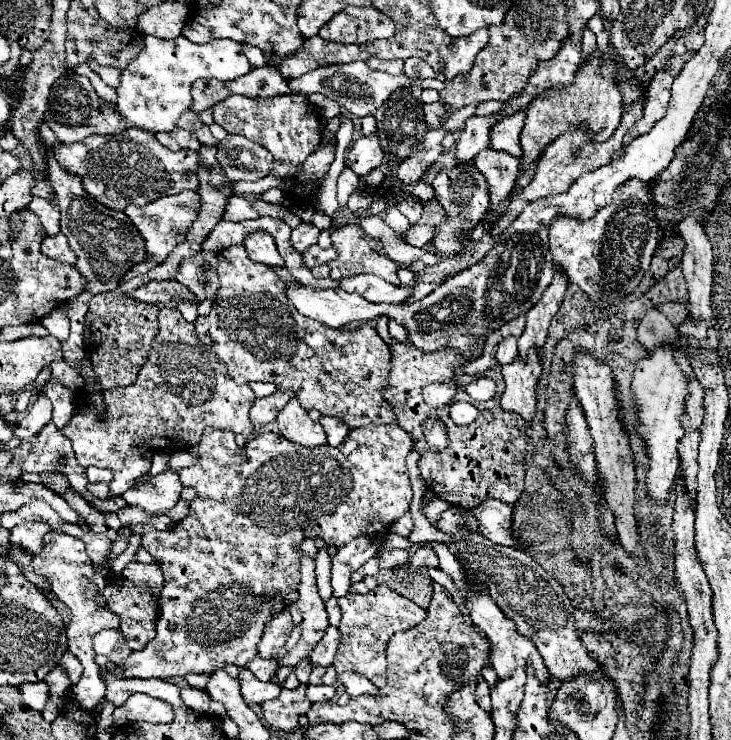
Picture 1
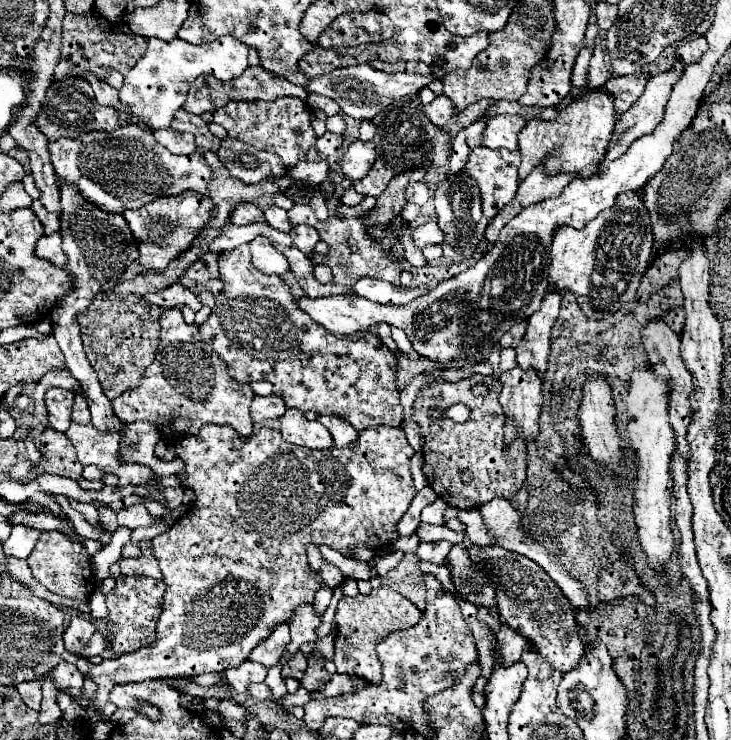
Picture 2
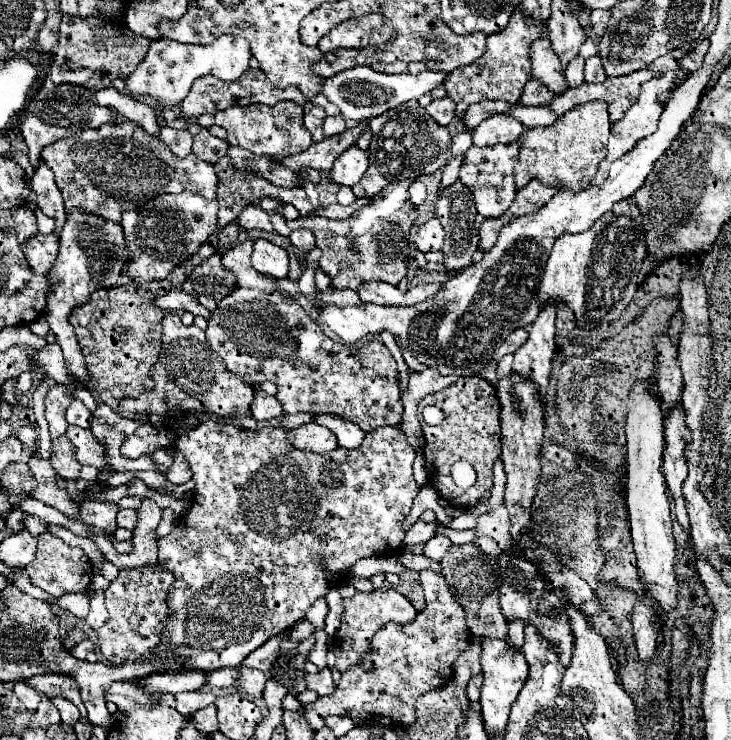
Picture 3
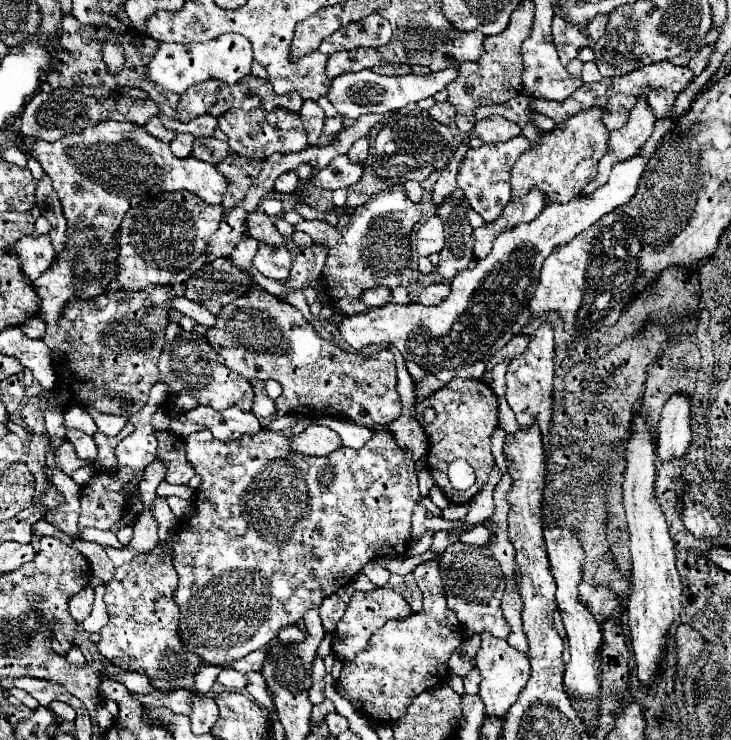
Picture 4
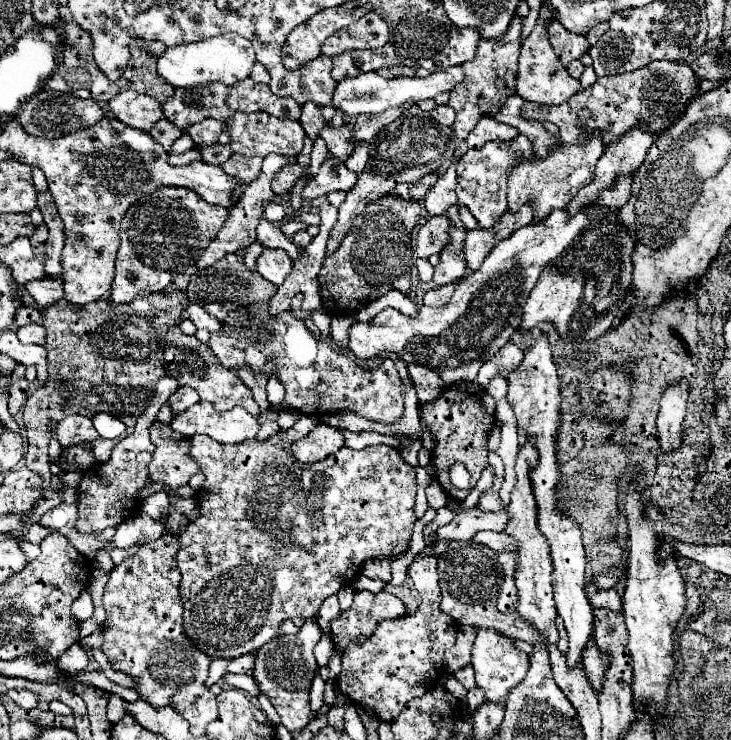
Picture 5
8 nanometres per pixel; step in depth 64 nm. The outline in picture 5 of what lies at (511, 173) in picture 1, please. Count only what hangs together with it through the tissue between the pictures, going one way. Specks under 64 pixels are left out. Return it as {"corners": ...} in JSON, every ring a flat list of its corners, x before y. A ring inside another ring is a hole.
{"corners":[[524,134,516,136,510,142,488,142,478,150,468,150,458,160,458,202,470,208,480,228,492,228,498,222,498,218,506,212,506,182,512,172,512,166,516,166,522,158,534,158,532,142]]}

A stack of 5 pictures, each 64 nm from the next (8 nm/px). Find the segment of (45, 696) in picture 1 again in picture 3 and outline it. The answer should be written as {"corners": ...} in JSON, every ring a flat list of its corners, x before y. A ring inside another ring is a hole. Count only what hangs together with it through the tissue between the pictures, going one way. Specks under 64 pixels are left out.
{"corners":[[16,682,16,684,14,684,14,694,24,702,24,706,26,706,28,710,36,710,36,708,38,708,40,692,34,690,30,684,26,684,26,682]]}

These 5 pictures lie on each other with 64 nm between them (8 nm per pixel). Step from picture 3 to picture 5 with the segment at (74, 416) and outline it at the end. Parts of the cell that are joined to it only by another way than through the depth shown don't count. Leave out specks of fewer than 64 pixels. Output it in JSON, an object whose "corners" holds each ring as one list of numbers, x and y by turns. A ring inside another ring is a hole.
{"corners":[[70,414,58,422,58,440,64,448,74,446,74,444,84,442,84,440,94,442,96,438,98,438,98,432,88,416]]}

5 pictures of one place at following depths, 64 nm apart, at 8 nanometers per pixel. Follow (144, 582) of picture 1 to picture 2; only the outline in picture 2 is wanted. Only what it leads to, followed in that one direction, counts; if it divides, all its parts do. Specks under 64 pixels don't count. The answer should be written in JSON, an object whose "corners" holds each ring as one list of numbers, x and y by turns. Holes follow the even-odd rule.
{"corners":[[150,540,140,542,142,558,122,558,120,570,124,576,150,576,150,578,162,578,162,572,156,564,156,558,152,556,152,544]]}

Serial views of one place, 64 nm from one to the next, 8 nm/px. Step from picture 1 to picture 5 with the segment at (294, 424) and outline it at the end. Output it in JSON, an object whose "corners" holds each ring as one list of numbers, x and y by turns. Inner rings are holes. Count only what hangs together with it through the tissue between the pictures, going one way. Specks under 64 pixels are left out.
{"corners":[[318,424,304,438,296,440,290,450,296,460,300,460,302,464,308,464,308,462,324,460,326,456,334,454,342,446,344,446,344,436,340,430,326,424]]}

